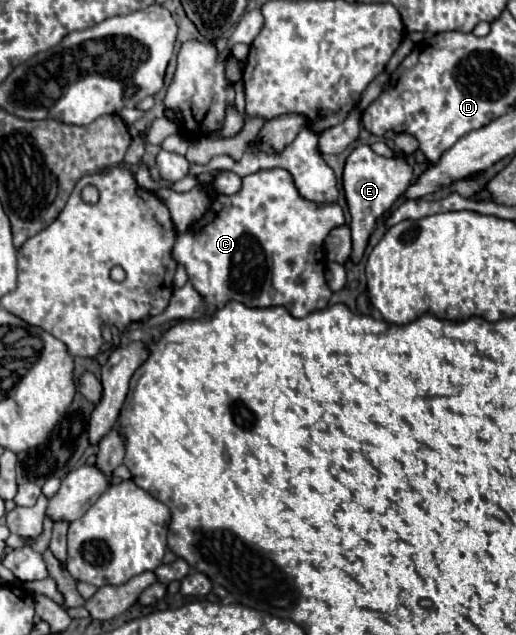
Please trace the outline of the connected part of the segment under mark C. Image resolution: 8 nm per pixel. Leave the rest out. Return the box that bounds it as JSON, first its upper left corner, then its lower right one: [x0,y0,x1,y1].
[173,168,347,318]

